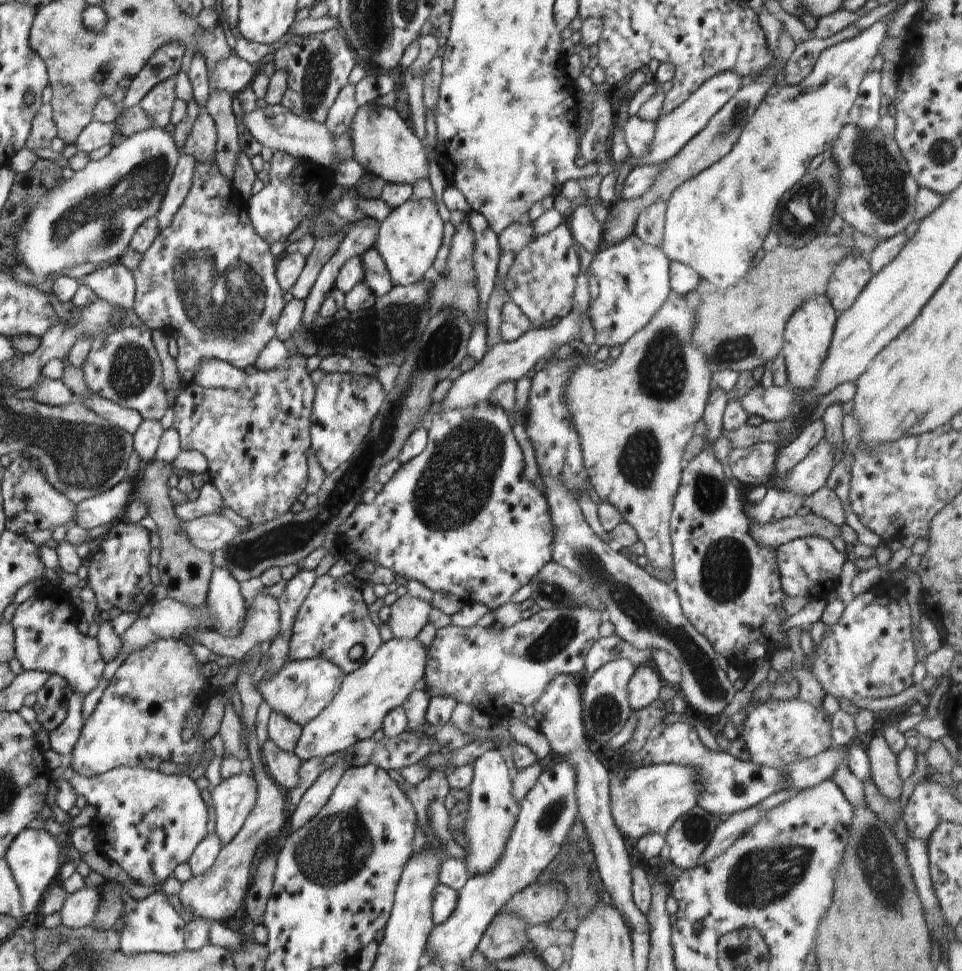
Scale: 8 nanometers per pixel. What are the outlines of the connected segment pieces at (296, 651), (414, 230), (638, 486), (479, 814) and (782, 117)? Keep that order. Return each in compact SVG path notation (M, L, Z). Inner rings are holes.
M330 574L318 576L316 584L310 588L306 600L302 602L296 622L292 626L287 661L305 660L320 656L342 668L346 675L361 668L381 648L383 641L379 629L374 625L364 603L361 588L352 579L336 579ZM360 644L364 656L356 662L350 660L350 649Z
M408 200L394 208L390 216L380 223L373 248L380 252L393 286L407 286L419 282L432 268L436 254L442 246L445 222L433 200Z
M671 291L650 322L622 346L622 352L616 360L599 365L593 358L584 357L581 364L574 368L564 390L566 415L572 419L580 438L588 480L602 503L616 506L618 512L622 512L624 521L636 530L638 540L646 548L648 564L664 572L673 570L670 518L678 486L682 484L686 446L694 438L696 423L704 416L711 391L712 372L706 352L692 344L694 324L694 306L686 304L685 296Z
M495 748L482 754L474 763L473 780L468 788L470 804L464 824L464 835L468 840L466 858L463 862L470 874L488 874L504 854L506 842L510 838L514 822L518 818L521 804L512 797L512 780L506 762Z
M882 18L867 26L851 40L826 48L819 56L809 76L798 85L775 84L766 92L752 119L742 130L732 151L696 174L694 178L680 184L668 202L661 248L672 261L694 268L701 278L710 280L716 287L726 290L736 286L748 274L748 266L770 232L774 210L790 188L808 172L810 163L834 143L838 132L851 123L850 110L858 98L860 84L869 72L880 45L887 36L888 20Z

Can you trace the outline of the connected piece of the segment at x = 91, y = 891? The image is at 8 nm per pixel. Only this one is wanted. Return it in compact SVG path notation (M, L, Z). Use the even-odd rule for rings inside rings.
M84 886L82 890L69 894L60 910L62 925L72 929L91 926L94 916L96 916L96 910L100 906L104 887L89 888Z

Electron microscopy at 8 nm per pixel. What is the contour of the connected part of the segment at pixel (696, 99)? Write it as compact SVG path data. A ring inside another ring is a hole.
M734 69L712 76L694 94L690 94L690 98L686 102L656 121L654 140L652 140L646 156L642 160L638 160L636 165L666 163L670 158L677 156L682 148L710 122L710 118L714 117L725 106L726 102L740 90L741 86L742 76Z

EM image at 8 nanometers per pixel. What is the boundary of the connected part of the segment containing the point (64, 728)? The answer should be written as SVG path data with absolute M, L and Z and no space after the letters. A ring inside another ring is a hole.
M75 694L70 698L67 708L67 716L64 722L50 733L51 750L60 756L70 756L77 742L81 737L81 732L86 726L86 696Z

